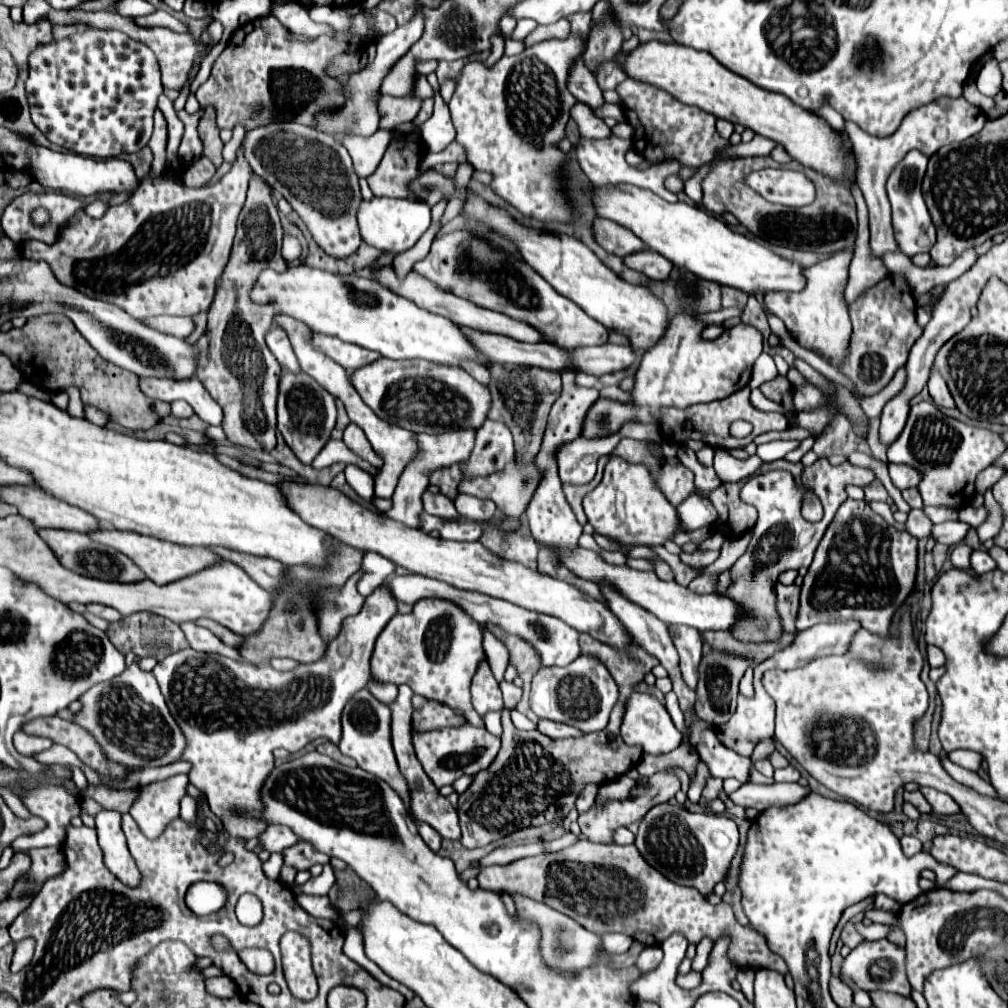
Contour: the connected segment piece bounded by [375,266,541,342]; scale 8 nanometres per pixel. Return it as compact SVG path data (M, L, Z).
M379 266L377 272L375 272L375 280L383 286L387 286L391 292L399 294L399 296L405 296L407 300L419 304L419 308L425 308L433 314L439 314L439 316L445 316L449 318L451 322L455 324L463 324L463 326L469 326L469 328L475 328L475 330L481 330L481 332L491 332L491 334L503 334L503 336L509 336L509 338L515 338L519 342L539 342L541 336L535 328L531 328L529 324L525 322L519 322L515 318L509 318L509 316L503 316L501 312L491 312L487 308L479 308L475 304L471 304L469 300L463 300L451 292L445 292L443 288L439 288L437 284L433 284L431 280L427 280L425 276L417 274L417 272L409 272L405 278L399 278L395 274L395 268L393 266Z

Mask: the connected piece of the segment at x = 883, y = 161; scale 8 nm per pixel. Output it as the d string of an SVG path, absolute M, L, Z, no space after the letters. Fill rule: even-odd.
M939 98L927 106L921 106L905 116L901 126L893 136L887 138L875 138L867 132L863 132L855 122L845 122L845 130L853 142L853 152L857 158L857 182L863 190L867 208L869 208L869 226L871 226L871 250L875 256L883 256L889 250L897 250L891 228L891 206L885 190L885 182L891 174L891 170L905 158L905 154L913 148L925 152L927 156L935 154L941 146L951 142L963 142L977 134L984 127L987 121L982 111L971 106L967 100L951 100L951 98Z

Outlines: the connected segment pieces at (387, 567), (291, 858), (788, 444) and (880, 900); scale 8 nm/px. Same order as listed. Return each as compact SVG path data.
M371 552L371 554L365 554L361 570L367 572L367 574L373 574L373 576L379 578L379 580L385 580L387 576L393 574L395 566L391 564L391 560L387 560L387 558L383 558L383 556Z
M297 842L289 848L285 848L281 854L283 854L283 862L287 866L293 866L295 870L309 870L313 864L329 862L327 854L315 852L315 848L311 848L311 844L307 844L307 842Z
M775 440L775 442L769 442L769 444L761 444L757 448L757 456L765 462L773 462L773 460L785 458L785 454L795 450L799 444L801 444L799 440Z
M877 894L877 896L875 896L875 902L873 902L873 908L875 908L875 910L889 910L889 912L897 912L899 906L901 906L901 904L899 904L897 900L893 900L893 898L885 896L885 894Z

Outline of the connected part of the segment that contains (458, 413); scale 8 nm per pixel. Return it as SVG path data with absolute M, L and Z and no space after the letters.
M379 358L373 364L357 368L349 378L363 402L379 418L417 434L441 434L455 428L479 428L487 418L491 404L487 386L471 378L463 368L449 364Z

